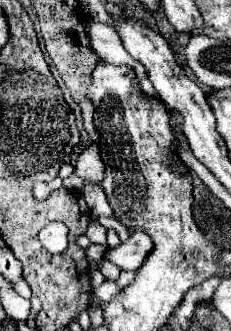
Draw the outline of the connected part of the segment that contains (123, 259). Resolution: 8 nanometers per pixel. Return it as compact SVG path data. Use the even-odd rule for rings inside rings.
M133 231L125 243L105 251L105 259L117 265L121 271L137 271L143 265L143 259L151 251L151 237L143 231Z

